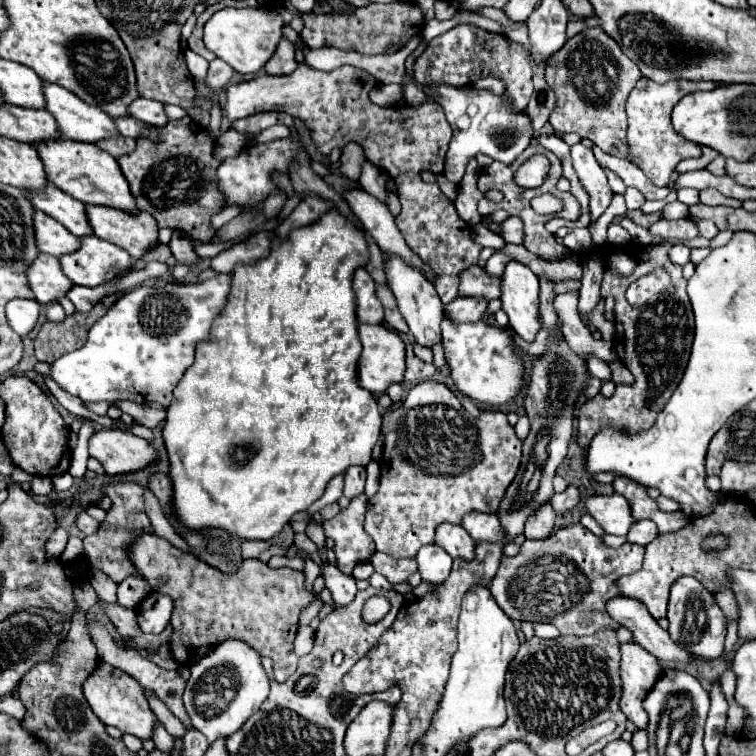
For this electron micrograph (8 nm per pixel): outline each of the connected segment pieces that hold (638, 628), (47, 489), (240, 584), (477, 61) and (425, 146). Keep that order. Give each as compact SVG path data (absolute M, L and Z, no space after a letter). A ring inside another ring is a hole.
M614 596L606 602L606 612L616 620L620 626L628 628L642 648L654 654L658 660L664 662L688 662L692 656L684 648L678 648L668 632L658 626L658 622L650 616L646 606L634 598Z
M34 476L31 489L37 495L48 496L54 490L54 486L50 477Z
M146 532L126 546L126 554L144 576L154 592L164 592L174 600L172 626L174 634L170 646L174 648L176 662L192 666L204 656L216 642L224 638L238 638L250 642L262 656L274 660L274 678L286 680L298 666L298 658L292 652L292 642L298 632L298 614L304 606L316 600L312 590L306 590L304 572L292 568L268 568L264 562L248 558L234 574L220 572L218 568L198 560L196 556L184 556L182 550L172 546L156 532ZM176 648L188 648L184 658L178 658Z
M458 24L446 34L430 40L426 50L414 62L414 78L424 86L464 86L464 82L476 82L478 78L486 78L488 74L494 74L506 84L506 96L510 96L514 110L520 112L526 108L534 92L530 54L522 44L512 42L506 34L488 32L474 24Z
M298 64L298 68L286 76L264 74L254 80L248 80L248 82L228 86L226 102L220 110L230 122L258 114L258 112L268 112L268 110L278 110L278 112L288 112L292 116L298 116L310 126L312 138L322 154L330 154L330 150L334 146L342 148L348 142L358 142L366 150L366 158L374 166L386 170L386 174L396 182L399 201L402 204L402 210L396 216L396 226L400 228L400 232L402 232L406 244L412 248L412 252L416 252L434 270L434 274L436 274L434 288L436 288L440 300L444 304L448 304L450 300L454 300L458 296L458 272L476 264L478 254L482 250L482 246L472 242L472 238L470 238L472 230L458 216L454 204L440 192L440 188L436 184L426 184L420 178L420 170L424 170L424 168L434 170L434 172L440 172L444 168L444 156L448 152L452 128L444 116L444 108L436 102L426 102L420 108L412 108L408 104L382 108L382 106L372 104L368 98L368 92L370 92L370 88L374 88L374 84L376 84L376 80L368 72L358 70L354 66L340 66L332 72L322 72L322 70L310 68L308 64Z

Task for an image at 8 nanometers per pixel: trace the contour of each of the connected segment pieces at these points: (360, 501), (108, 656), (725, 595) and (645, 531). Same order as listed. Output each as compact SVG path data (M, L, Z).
M360 494L350 500L350 506L340 510L338 516L324 522L324 534L334 540L336 566L344 574L352 574L354 566L368 562L376 552L374 542L364 532L364 514L368 498Z
M92 624L92 626L90 626L90 636L92 636L92 640L94 640L96 648L98 648L98 656L100 656L102 662L108 662L108 664L112 664L114 668L124 670L126 674L130 674L132 678L136 678L144 688L154 690L156 696L170 708L170 712L172 712L186 728L192 726L192 724L190 724L190 718L188 718L188 712L186 712L186 708L184 708L184 704L182 704L182 694L184 694L184 688L186 688L186 680L180 676L178 670L164 670L164 668L156 666L152 660L142 658L142 656L136 654L134 650L128 650L128 648L118 646L116 640L112 638L112 634L106 632L106 630L104 630L102 626L98 626L98 624Z
M718 590L716 594L714 594L714 598L716 598L716 602L718 602L718 606L724 610L724 614L728 616L728 618L738 618L738 608L734 608L734 594L730 592L730 590Z
M640 520L640 522L636 522L636 524L630 528L626 540L628 540L628 542L634 542L634 544L640 544L640 546L646 546L650 540L654 540L656 534L658 534L658 528L656 528L654 522L650 522L650 520Z

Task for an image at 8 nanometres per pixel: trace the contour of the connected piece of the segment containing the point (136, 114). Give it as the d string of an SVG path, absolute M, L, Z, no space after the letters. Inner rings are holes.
M136 98L134 102L130 102L128 114L132 118L136 118L140 122L146 122L146 124L152 124L152 126L162 126L162 124L168 122L164 106L160 102L146 100L146 98Z

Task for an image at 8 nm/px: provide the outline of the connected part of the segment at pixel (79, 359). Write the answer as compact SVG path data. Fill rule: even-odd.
M218 274L196 284L150 284L126 292L90 328L82 348L52 362L50 378L84 404L140 398L168 408L174 386L194 362L196 344L210 338L214 320L226 308L230 282L232 274Z

